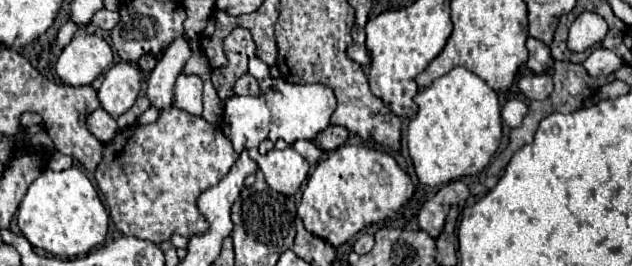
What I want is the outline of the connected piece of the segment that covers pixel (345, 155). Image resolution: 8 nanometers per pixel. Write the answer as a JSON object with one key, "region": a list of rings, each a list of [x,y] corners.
{"region":[[[342,145],[318,161],[298,205],[298,215],[308,233],[342,247],[362,229],[390,219],[414,193],[410,177],[398,167],[394,157],[360,145]]]}

